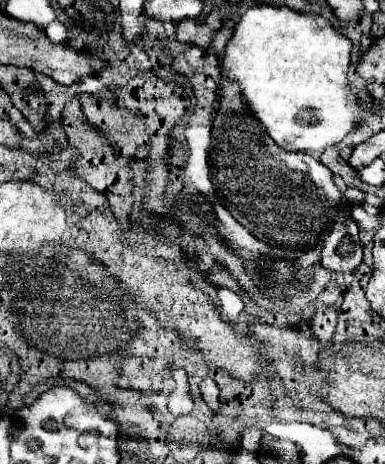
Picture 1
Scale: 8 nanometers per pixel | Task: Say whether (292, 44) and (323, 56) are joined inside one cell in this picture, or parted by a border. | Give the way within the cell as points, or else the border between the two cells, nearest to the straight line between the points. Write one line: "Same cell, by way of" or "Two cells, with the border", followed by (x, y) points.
Same cell, by way of (308, 48)

